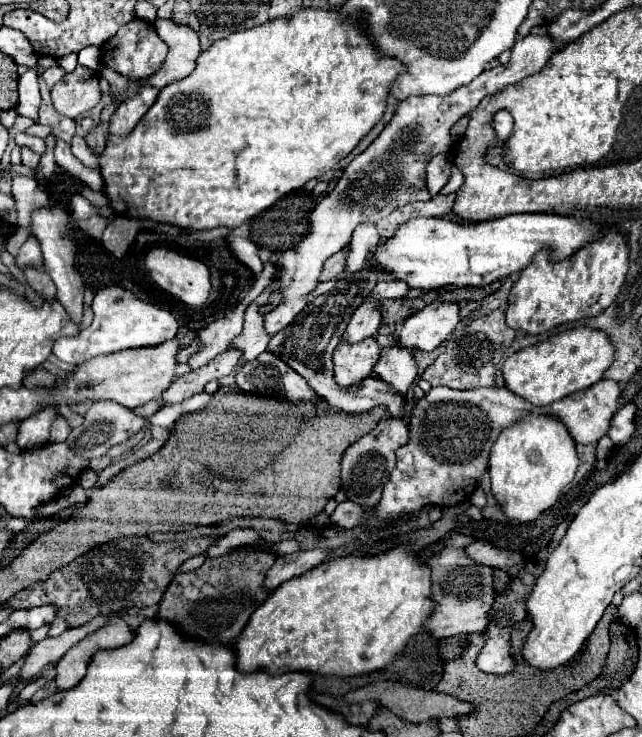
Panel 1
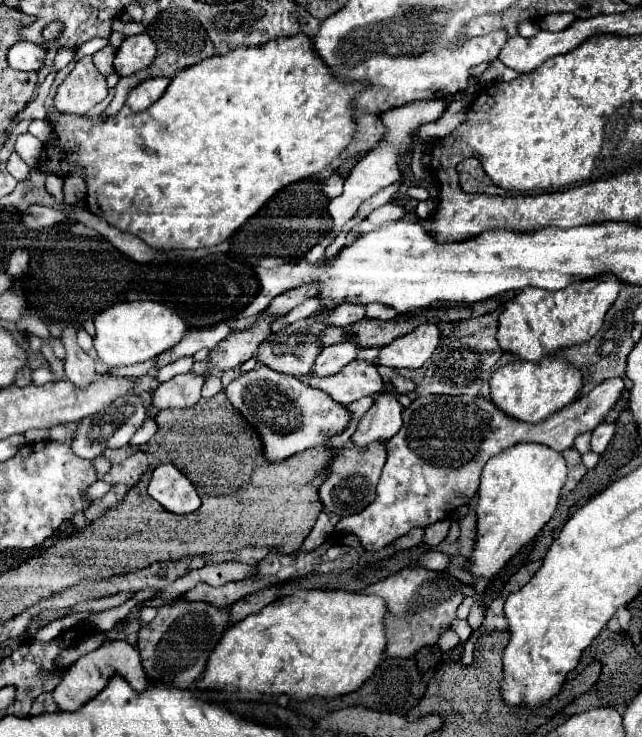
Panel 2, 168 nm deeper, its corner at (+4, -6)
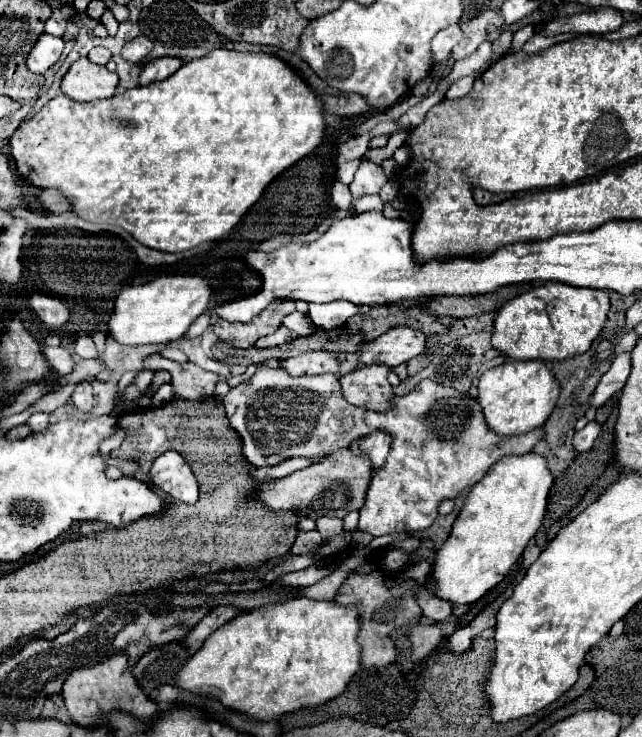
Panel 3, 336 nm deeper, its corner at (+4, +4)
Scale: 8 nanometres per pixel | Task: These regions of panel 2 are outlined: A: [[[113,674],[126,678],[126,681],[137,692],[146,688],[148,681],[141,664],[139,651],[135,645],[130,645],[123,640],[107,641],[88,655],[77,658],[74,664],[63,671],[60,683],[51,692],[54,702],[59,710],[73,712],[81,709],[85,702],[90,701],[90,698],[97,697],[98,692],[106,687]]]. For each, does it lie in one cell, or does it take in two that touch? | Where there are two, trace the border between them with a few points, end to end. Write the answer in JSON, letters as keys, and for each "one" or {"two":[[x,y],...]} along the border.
{"A":"one"}

